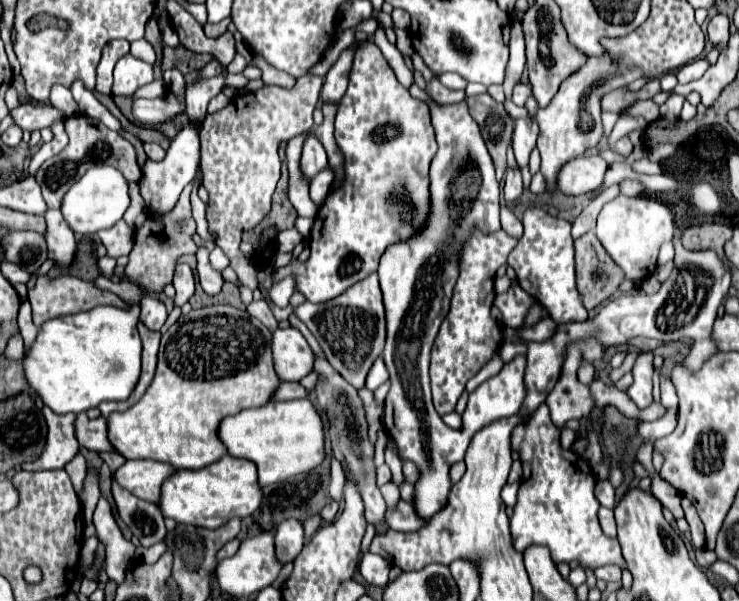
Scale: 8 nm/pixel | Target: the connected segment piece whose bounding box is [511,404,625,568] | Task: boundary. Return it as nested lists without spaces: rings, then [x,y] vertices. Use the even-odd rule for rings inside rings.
[[[541,404],[527,422],[513,430],[511,444],[519,450],[523,464],[523,478],[511,516],[511,538],[515,550],[539,544],[551,550],[557,564],[579,560],[581,568],[599,568],[603,564],[623,568],[625,562],[617,538],[605,536],[597,520],[599,502],[593,496],[597,478],[583,458],[571,456],[571,452],[561,448],[559,434],[561,430],[551,422],[547,404]]]

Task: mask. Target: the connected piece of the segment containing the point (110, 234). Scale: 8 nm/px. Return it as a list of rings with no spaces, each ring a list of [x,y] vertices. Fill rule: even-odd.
[[[119,220],[115,228],[99,232],[97,238],[103,242],[103,246],[107,248],[107,256],[111,258],[127,256],[133,248],[133,230],[123,220]]]

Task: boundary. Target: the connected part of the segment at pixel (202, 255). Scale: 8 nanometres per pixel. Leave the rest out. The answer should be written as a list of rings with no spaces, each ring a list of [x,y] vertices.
[[[197,250],[197,274],[199,274],[199,282],[201,282],[201,288],[209,294],[209,296],[215,296],[221,292],[221,286],[223,286],[223,278],[221,278],[221,272],[213,270],[211,264],[209,264],[209,252],[207,250]]]

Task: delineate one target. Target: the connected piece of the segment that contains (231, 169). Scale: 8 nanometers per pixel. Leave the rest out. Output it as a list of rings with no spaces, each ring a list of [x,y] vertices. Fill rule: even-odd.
[[[307,74],[291,90],[265,86],[255,92],[245,92],[231,98],[223,110],[207,114],[201,126],[201,174],[203,186],[209,192],[209,232],[215,236],[215,244],[227,244],[233,270],[251,290],[257,288],[255,268],[249,266],[239,248],[241,234],[253,230],[271,210],[271,196],[281,176],[279,145],[313,128],[313,110],[321,86],[321,76]]]

